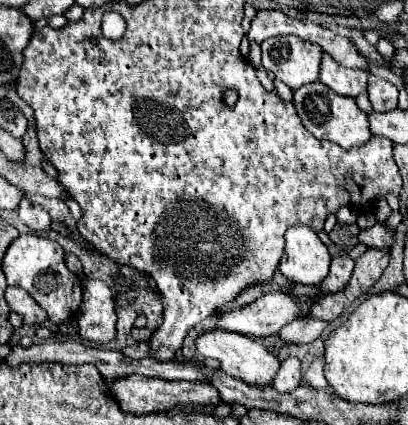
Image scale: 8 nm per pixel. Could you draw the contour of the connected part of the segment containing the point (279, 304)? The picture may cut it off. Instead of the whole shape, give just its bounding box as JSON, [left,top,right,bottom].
[217,291,313,337]

